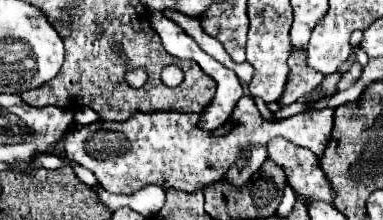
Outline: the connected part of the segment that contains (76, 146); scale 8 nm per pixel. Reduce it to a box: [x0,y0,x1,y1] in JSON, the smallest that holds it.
[64,96,334,194]

